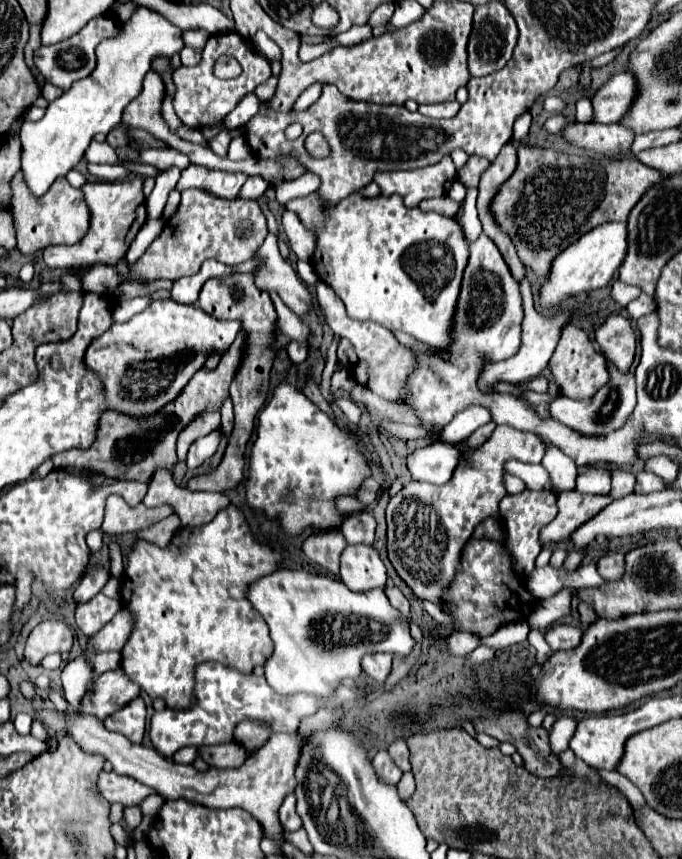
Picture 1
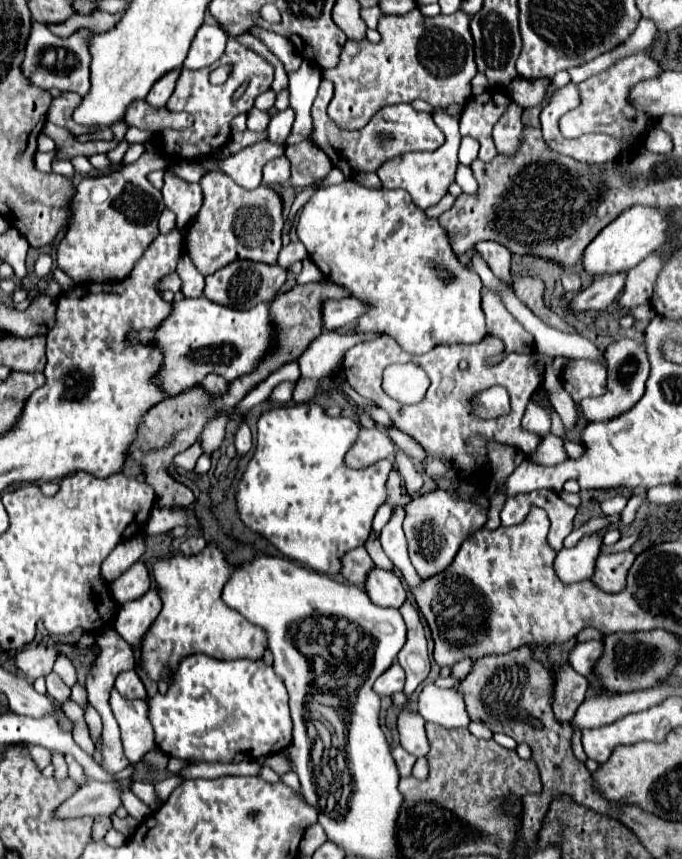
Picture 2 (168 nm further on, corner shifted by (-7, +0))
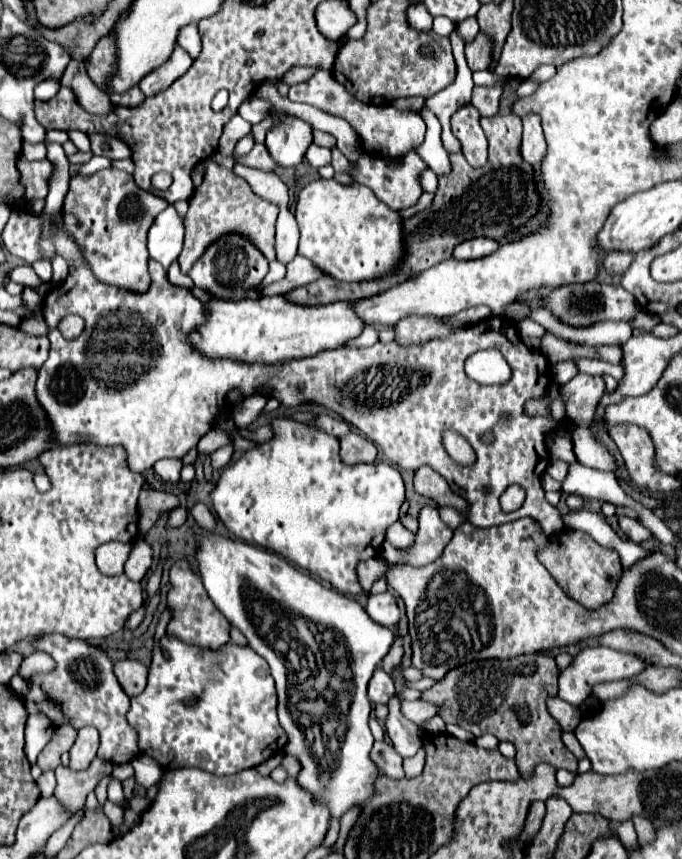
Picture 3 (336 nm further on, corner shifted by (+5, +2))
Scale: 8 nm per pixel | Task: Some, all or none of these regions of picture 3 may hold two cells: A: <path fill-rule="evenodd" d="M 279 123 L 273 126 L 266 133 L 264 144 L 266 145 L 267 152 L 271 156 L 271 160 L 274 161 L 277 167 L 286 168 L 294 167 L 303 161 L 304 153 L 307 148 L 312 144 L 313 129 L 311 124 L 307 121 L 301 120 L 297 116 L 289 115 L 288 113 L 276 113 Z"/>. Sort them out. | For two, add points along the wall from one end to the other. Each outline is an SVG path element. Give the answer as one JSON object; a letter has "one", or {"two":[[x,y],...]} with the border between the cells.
{"A":"one"}

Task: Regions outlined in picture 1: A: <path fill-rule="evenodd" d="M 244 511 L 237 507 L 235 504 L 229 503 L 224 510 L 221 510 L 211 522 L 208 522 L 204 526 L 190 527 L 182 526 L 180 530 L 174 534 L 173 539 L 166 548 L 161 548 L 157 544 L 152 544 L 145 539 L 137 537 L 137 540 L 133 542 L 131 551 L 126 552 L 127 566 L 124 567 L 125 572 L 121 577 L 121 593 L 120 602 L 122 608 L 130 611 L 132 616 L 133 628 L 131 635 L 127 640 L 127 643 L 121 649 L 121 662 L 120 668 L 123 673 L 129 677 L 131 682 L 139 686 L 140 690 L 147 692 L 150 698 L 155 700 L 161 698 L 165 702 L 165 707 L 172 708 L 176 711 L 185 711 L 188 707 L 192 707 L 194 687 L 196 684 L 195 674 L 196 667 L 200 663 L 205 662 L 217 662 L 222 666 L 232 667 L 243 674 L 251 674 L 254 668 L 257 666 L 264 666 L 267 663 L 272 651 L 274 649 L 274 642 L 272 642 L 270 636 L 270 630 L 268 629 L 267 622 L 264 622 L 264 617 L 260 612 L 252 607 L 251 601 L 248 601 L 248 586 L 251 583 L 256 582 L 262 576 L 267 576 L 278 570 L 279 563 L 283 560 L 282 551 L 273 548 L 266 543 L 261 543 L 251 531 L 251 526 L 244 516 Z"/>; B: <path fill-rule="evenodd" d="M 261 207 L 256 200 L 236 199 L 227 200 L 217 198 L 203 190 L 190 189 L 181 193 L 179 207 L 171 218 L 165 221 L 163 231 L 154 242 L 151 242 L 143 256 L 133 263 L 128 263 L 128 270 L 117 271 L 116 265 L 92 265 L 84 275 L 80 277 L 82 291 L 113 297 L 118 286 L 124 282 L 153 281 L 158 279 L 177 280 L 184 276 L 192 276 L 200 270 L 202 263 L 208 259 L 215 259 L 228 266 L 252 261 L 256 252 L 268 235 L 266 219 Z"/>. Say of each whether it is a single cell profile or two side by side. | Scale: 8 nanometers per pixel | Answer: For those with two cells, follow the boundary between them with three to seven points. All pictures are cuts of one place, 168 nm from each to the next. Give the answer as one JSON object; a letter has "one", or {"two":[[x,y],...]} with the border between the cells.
{"A":"one","B":"one"}

